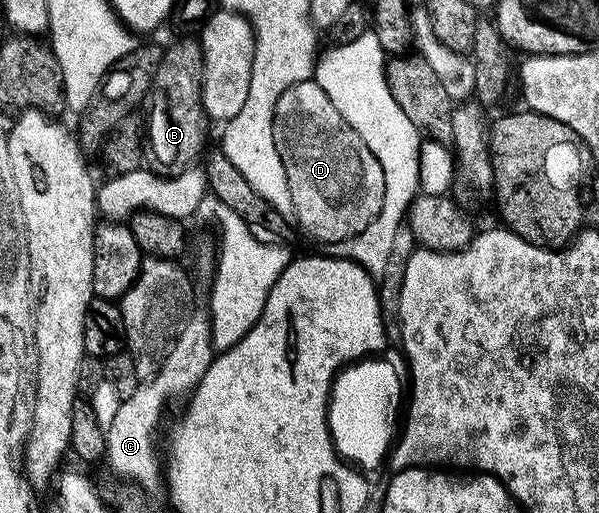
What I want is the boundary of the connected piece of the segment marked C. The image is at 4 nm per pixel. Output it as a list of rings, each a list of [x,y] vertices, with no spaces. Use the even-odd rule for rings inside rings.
[[[205,311],[197,312],[187,319],[174,337],[170,353],[157,374],[141,381],[132,398],[121,401],[112,426],[106,429],[105,463],[110,463],[111,470],[118,475],[115,477],[141,488],[146,494],[152,494],[164,484],[164,460],[158,457],[157,432],[166,412],[166,403],[177,396],[189,397],[216,355],[209,315]]]

